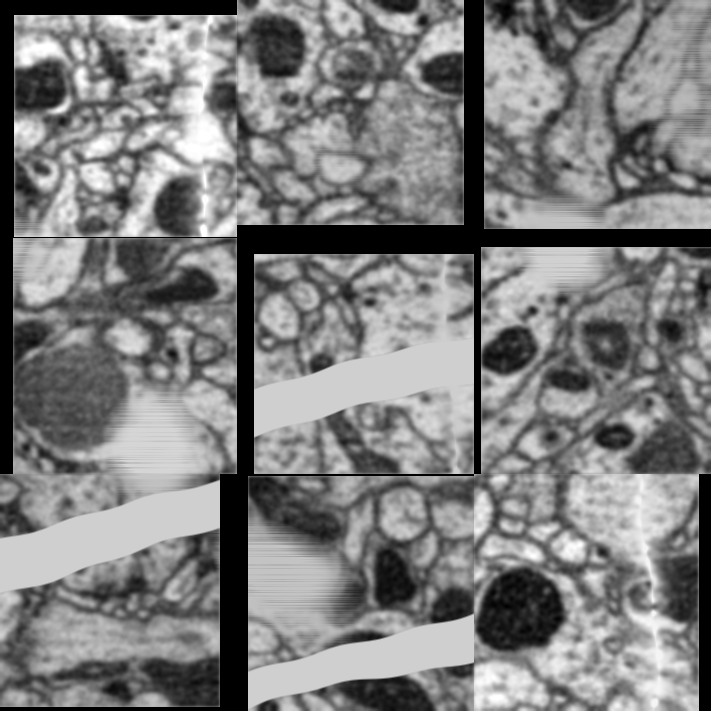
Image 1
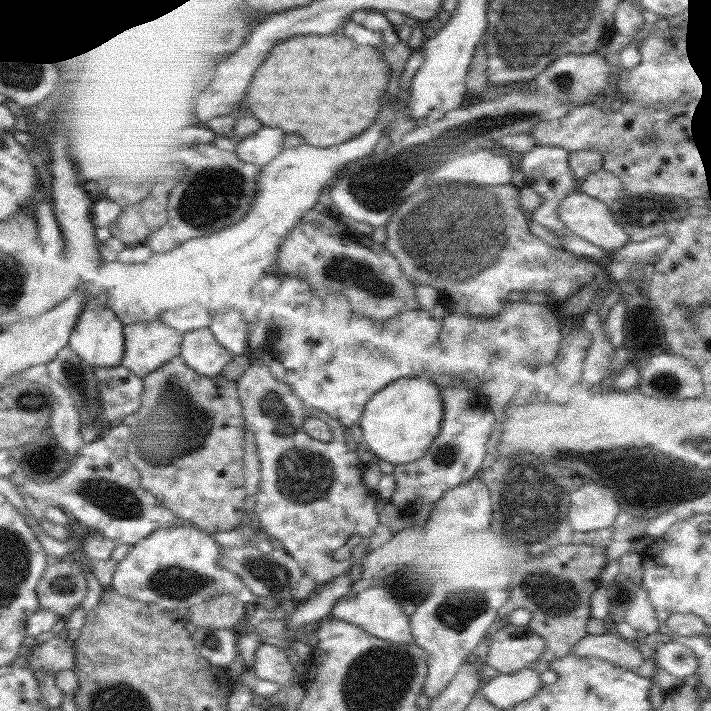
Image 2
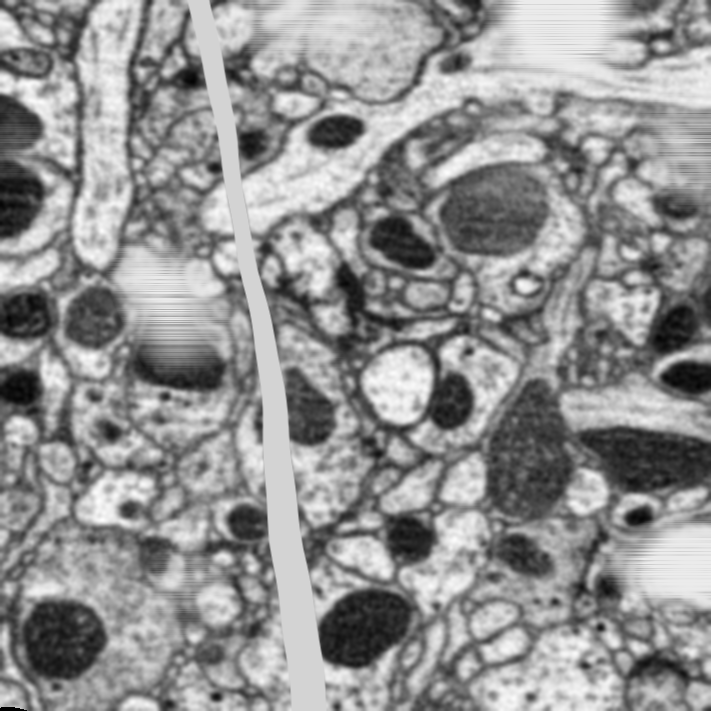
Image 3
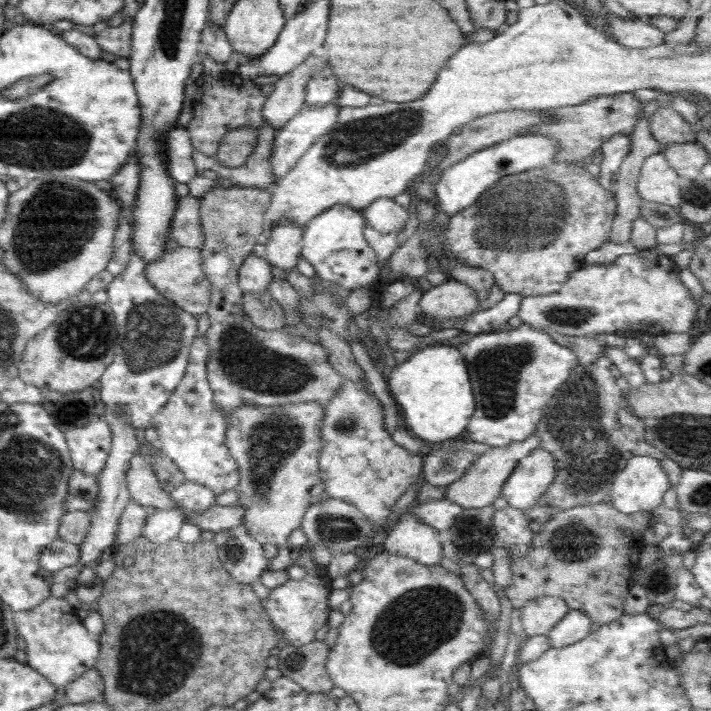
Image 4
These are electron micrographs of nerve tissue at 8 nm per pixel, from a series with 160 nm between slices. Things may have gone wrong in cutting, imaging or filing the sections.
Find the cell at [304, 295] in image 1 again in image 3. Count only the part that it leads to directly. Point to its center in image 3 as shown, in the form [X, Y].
[230, 256]

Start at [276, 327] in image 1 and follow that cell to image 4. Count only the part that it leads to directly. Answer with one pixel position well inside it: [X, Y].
[254, 275]

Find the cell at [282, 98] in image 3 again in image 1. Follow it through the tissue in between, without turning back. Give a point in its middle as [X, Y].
[571, 549]

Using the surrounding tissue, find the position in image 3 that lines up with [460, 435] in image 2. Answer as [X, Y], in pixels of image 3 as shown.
[465, 397]

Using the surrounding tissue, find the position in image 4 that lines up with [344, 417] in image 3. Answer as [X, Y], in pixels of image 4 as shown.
[389, 420]

